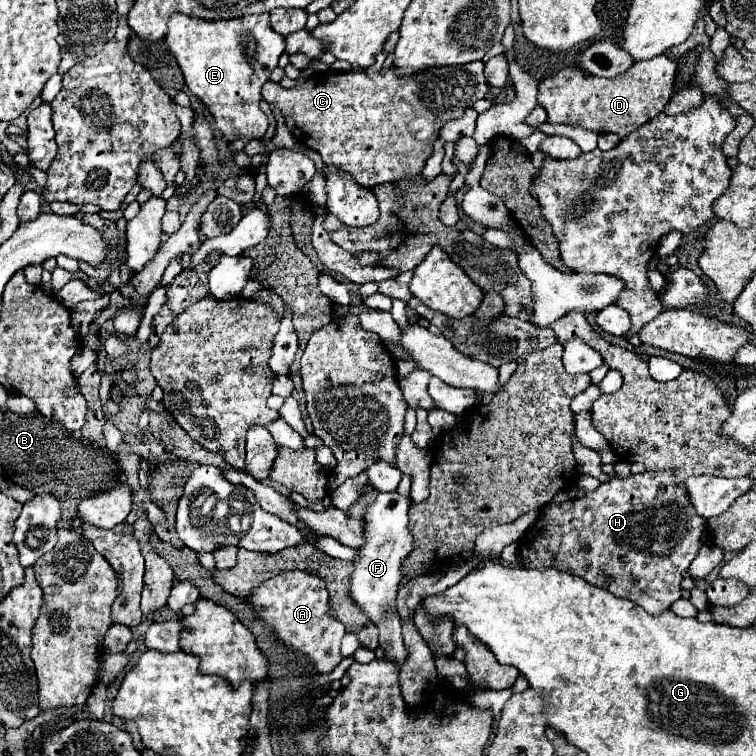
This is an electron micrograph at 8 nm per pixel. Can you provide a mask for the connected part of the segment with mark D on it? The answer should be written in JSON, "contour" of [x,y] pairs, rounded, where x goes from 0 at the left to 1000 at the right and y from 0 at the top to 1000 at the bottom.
{"contour":[[[865,74],[865,79],[849,79],[833,87],[825,98],[817,98],[815,103],[794,103],[794,101],[780,101],[772,98],[765,90],[746,90],[741,93],[733,103],[722,103],[714,108],[712,116],[712,138],[725,148],[725,161],[728,164],[751,164],[751,167],[770,167],[786,175],[812,175],[820,183],[831,180],[833,175],[844,172],[852,161],[860,156],[876,151],[881,135],[886,132],[892,122],[892,101],[894,101],[894,82],[881,74]]]}

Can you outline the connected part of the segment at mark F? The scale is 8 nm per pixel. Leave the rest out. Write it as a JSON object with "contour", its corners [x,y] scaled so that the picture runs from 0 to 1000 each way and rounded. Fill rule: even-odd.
{"contour":[[[500,651],[497,661],[481,675],[481,683],[479,683],[479,688],[481,688],[481,701],[479,701],[481,720],[474,725],[474,735],[468,741],[468,757],[463,762],[466,794],[487,815],[487,820],[492,825],[497,825],[497,831],[503,836],[500,839],[500,854],[508,857],[508,868],[516,876],[521,876],[526,884],[537,876],[537,868],[540,868],[534,847],[532,847],[532,820],[529,820],[529,812],[524,807],[524,786],[526,786],[526,775],[534,765],[534,757],[532,757],[534,741],[545,730],[545,704],[540,698],[540,672],[542,669],[545,669],[542,653],[534,656],[534,653],[526,653],[526,651]]]}

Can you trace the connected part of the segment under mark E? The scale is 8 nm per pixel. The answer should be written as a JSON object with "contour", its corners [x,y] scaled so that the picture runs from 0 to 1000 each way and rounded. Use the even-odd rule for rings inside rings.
{"contour":[[[228,19],[222,29],[222,48],[220,58],[225,69],[230,71],[249,119],[275,143],[280,151],[291,180],[299,188],[310,188],[315,183],[336,185],[347,183],[354,172],[354,156],[344,146],[344,119],[349,108],[354,106],[357,95],[368,87],[368,77],[376,69],[376,50],[357,40],[354,32],[354,19],[341,19],[341,21],[320,21],[312,26],[294,26],[294,29],[265,29],[262,24],[246,24],[243,19]]]}

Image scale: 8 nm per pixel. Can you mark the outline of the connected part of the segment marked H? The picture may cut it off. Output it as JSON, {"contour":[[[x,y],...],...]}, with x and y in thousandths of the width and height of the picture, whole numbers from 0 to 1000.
{"contour":[[[852,624],[831,632],[810,632],[772,659],[720,669],[712,688],[685,714],[685,741],[693,751],[735,751],[741,757],[762,759],[817,791],[844,796],[860,812],[870,812],[884,807],[902,788],[902,759],[910,754],[934,714],[934,688],[918,680],[918,669],[907,661],[905,640],[894,643],[892,638],[892,624]]]}

